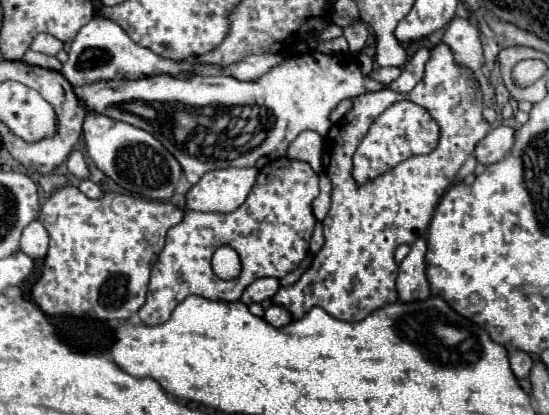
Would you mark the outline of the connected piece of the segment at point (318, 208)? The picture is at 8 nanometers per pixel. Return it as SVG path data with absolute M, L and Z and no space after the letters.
M321 173L319 177L321 177L321 193L313 201L313 213L315 213L317 221L323 221L329 207L331 207L331 181L329 181L329 177L325 173Z

